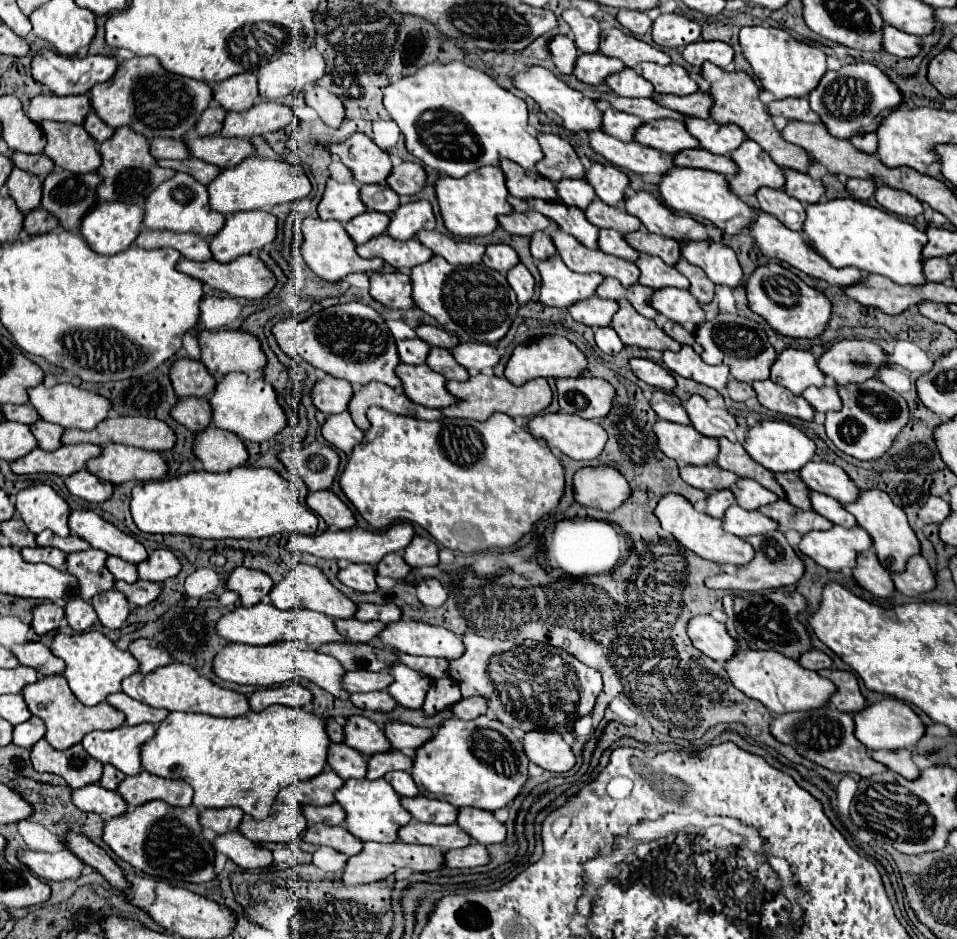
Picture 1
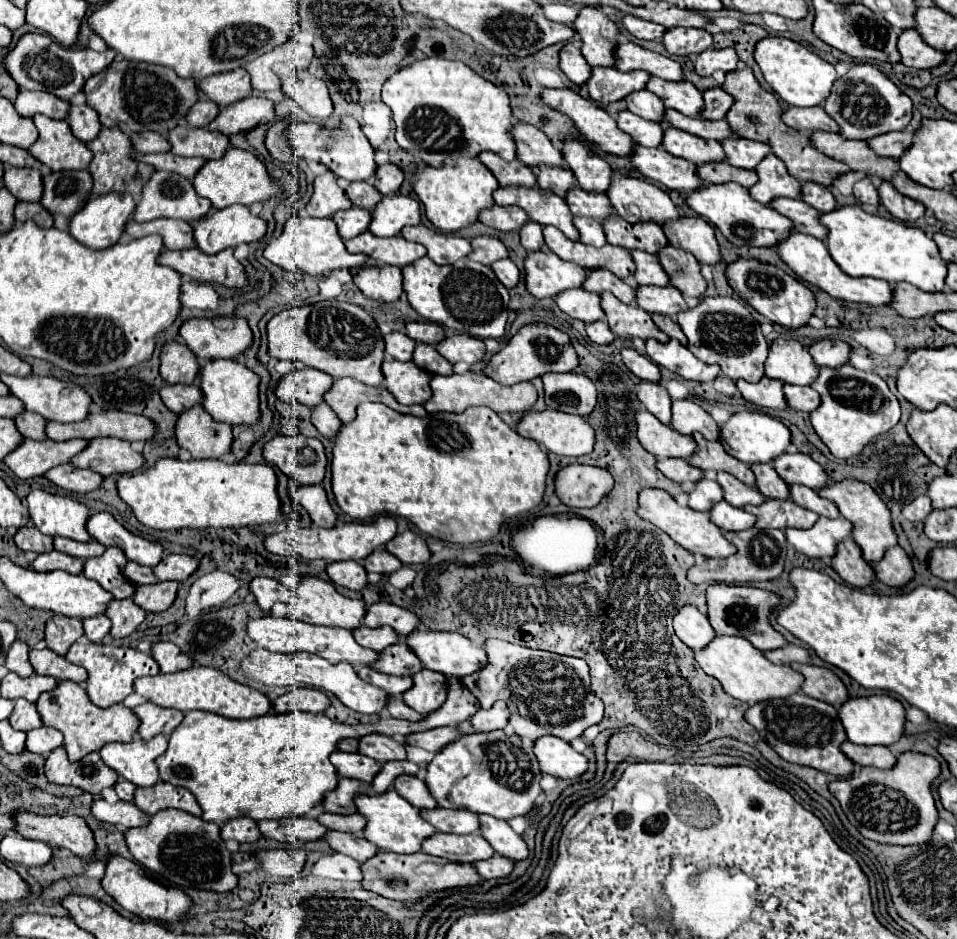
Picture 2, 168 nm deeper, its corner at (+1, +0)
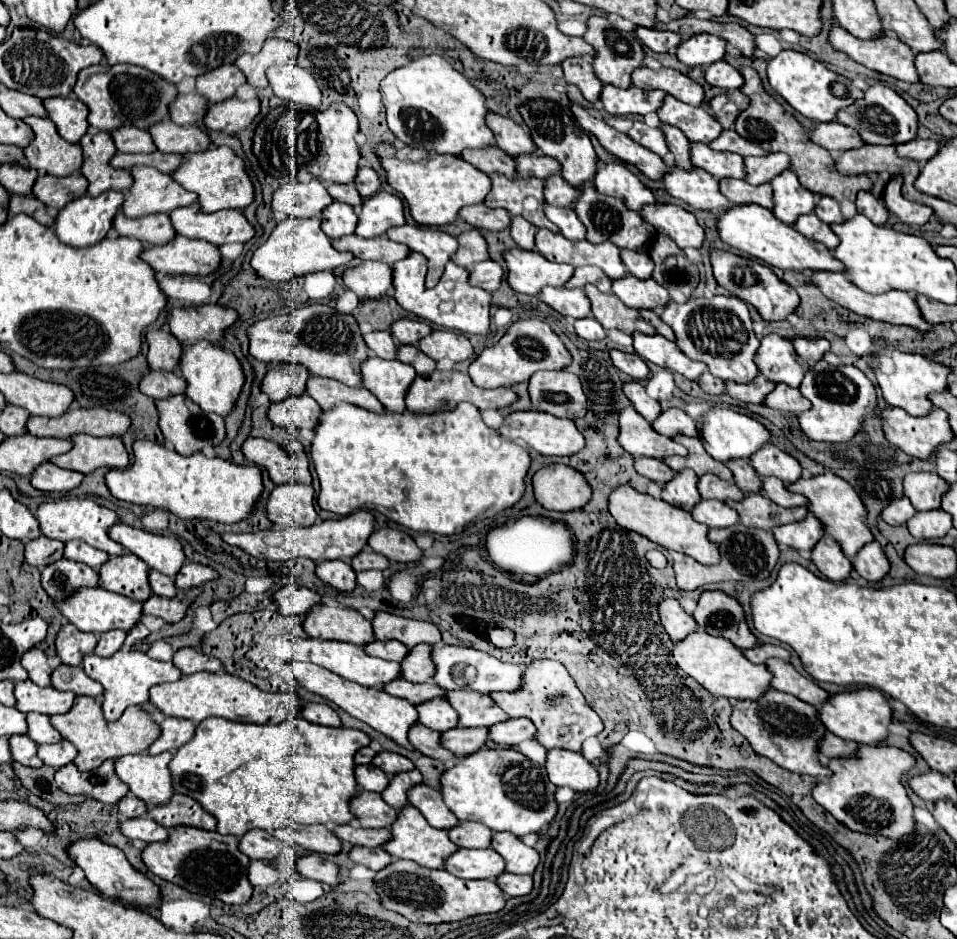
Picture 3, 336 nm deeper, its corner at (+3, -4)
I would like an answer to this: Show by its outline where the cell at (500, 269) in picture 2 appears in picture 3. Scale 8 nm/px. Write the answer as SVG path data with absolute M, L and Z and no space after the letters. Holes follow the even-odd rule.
M493 260L479 262L469 270L469 284L483 288L487 292L495 292L499 288L501 280L503 280L503 270Z

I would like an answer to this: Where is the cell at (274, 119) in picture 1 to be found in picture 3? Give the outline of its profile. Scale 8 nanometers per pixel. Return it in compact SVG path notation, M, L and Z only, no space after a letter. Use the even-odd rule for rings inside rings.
M233 96L223 102L207 106L203 122L211 130L225 132L225 134L237 134L239 130L247 128L257 114L259 114L257 98L243 102L237 96Z

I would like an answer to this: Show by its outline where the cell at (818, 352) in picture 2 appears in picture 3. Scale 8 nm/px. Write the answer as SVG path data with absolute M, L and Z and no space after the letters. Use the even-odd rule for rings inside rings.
M793 336L791 338L793 346L795 346L795 352L801 356L801 358L813 358L815 362L819 362L823 358L823 354L831 348L829 340L821 338L821 336Z

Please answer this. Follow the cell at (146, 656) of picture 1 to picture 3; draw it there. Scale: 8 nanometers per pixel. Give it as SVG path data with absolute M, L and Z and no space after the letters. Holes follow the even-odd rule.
M181 648L173 656L173 664L183 674L195 674L195 672L221 672L223 664L207 654L201 654L197 648Z

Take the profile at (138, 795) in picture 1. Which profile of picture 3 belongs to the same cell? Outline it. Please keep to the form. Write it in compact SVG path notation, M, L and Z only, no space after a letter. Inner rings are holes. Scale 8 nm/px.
M175 794L171 802L165 806L153 806L151 816L165 828L177 826L195 826L201 830L217 828L217 820L207 810L203 810L197 800L183 794Z

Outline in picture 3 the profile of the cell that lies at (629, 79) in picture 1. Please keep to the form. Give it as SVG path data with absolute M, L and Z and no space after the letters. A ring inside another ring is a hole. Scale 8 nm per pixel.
M661 124L659 128L665 130L665 138L669 144L669 150L675 156L675 166L681 166L683 170L691 170L691 142L685 138L685 134L681 134L681 130L677 130L675 126L665 126Z

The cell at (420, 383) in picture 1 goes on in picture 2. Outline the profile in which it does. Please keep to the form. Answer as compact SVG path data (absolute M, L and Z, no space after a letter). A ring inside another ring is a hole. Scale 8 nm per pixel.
M387 358L383 362L383 376L385 388L395 394L401 404L425 404L433 390L431 390L431 374L419 370L415 362L399 362Z

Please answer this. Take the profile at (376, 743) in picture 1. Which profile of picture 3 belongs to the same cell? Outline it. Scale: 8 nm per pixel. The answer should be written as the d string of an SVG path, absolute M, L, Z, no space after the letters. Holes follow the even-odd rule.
M379 752L377 758L373 760L373 766L381 768L389 776L395 776L399 772L409 772L409 770L415 768L409 758L399 756L399 754L393 754L393 752Z

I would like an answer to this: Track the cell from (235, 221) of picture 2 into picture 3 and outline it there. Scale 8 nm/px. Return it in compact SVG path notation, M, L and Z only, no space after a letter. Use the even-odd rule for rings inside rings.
M189 204L169 212L169 218L177 234L187 238L201 238L213 246L227 242L247 242L255 234L253 226L247 222L241 210L219 210L205 214L197 208L197 204Z

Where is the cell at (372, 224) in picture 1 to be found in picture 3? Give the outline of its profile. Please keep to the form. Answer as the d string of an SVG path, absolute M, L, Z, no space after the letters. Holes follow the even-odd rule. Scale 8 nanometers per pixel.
M333 200L325 210L321 218L321 230L331 238L341 238L347 234L353 234L357 226L357 214L353 206Z

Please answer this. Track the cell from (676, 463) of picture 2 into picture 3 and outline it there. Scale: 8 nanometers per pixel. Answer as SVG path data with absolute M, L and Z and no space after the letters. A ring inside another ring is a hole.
M637 458L635 470L641 476L645 476L653 482L659 482L659 484L669 482L669 478L673 476L673 470L669 470L669 466L665 466L661 460L655 460L655 458Z

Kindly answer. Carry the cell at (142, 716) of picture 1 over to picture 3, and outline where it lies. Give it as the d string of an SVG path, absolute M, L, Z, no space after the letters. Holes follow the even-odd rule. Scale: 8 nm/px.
M167 718L161 726L161 738L149 746L149 754L161 754L161 752L175 752L183 744L187 744L195 734L195 724L191 720L181 718Z

